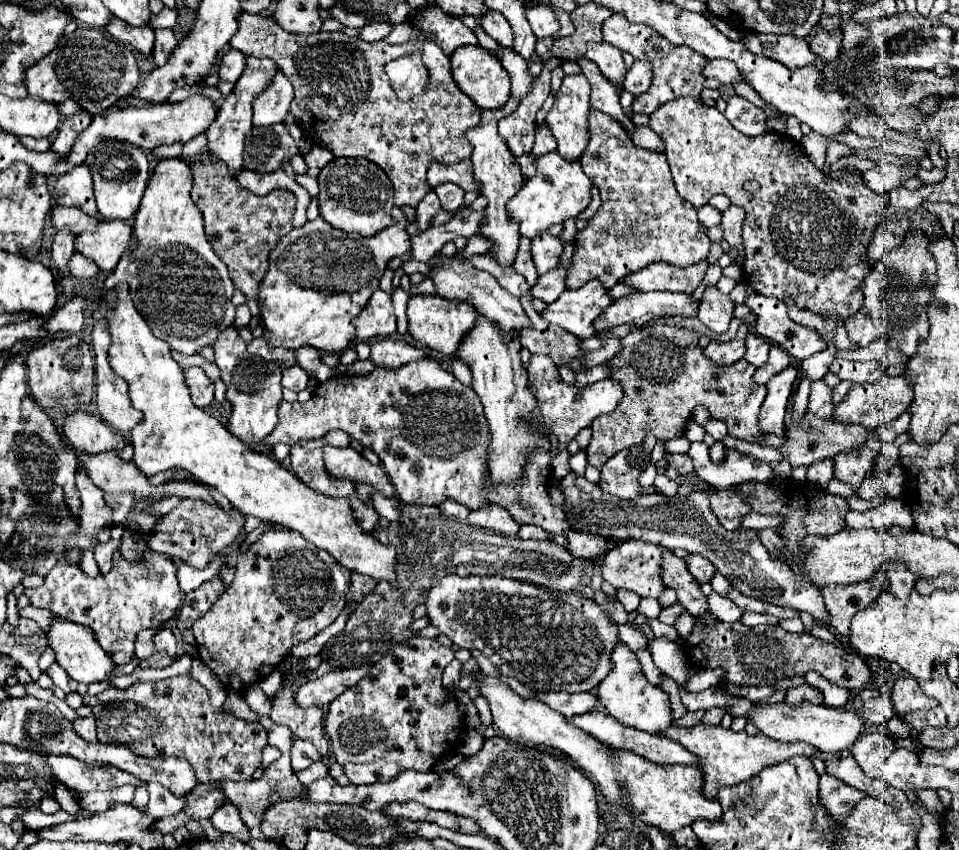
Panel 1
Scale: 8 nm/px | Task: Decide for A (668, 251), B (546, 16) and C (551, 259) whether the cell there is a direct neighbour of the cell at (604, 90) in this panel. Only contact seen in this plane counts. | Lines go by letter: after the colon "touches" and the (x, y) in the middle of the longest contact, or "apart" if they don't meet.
A: touches (613, 120)
B: apart
C: apart

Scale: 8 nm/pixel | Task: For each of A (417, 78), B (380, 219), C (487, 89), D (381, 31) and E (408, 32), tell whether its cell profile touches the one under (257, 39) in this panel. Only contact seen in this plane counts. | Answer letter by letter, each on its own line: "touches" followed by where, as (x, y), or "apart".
A: touches (390, 80)
B: touches (378, 167)
C: touches (459, 88)
D: touches (370, 41)
E: touches (397, 43)

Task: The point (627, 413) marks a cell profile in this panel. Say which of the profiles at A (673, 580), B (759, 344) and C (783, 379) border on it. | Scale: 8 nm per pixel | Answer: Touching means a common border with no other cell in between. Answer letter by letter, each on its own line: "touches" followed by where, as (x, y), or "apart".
A: apart
B: touches (748, 362)
C: touches (760, 410)

